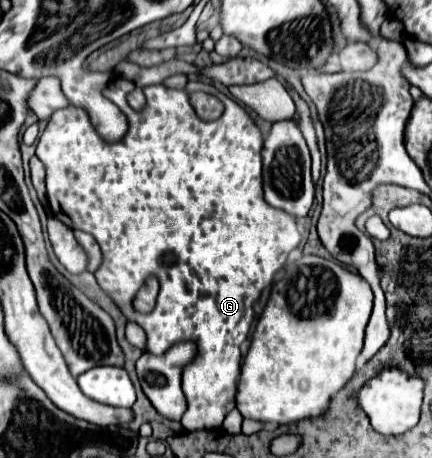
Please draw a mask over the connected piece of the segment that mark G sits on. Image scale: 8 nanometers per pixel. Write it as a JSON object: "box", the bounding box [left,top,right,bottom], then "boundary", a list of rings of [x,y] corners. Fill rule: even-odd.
{"box":[36,76,300,430],"boundary":[[[116,76],[104,88],[104,96],[128,118],[128,132],[122,140],[106,142],[94,130],[84,110],[66,106],[50,116],[38,140],[36,156],[46,166],[46,196],[52,214],[68,228],[88,232],[96,238],[104,262],[94,276],[126,318],[144,328],[146,352],[160,356],[178,340],[194,340],[198,344],[194,364],[182,372],[182,390],[188,408],[180,422],[186,430],[212,430],[220,428],[226,414],[234,408],[240,378],[240,344],[248,338],[254,304],[262,290],[274,282],[274,274],[286,264],[288,254],[300,244],[300,232],[294,216],[272,208],[262,198],[260,150],[264,138],[242,106],[218,92],[212,84],[188,82],[184,90],[172,90],[164,84],[146,86],[146,106],[134,110],[126,100],[132,90],[134,84],[130,80]],[[198,90],[220,98],[224,114],[218,120],[202,122],[196,116],[190,94]],[[164,254],[174,254],[174,260],[170,264],[164,262]],[[150,274],[156,274],[160,280],[156,306],[150,314],[132,314],[132,300]]]}

